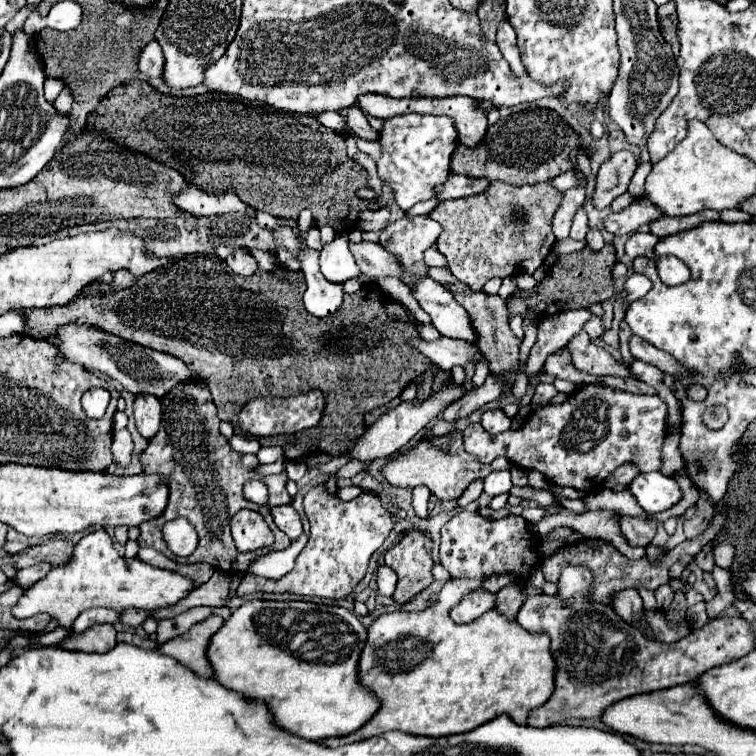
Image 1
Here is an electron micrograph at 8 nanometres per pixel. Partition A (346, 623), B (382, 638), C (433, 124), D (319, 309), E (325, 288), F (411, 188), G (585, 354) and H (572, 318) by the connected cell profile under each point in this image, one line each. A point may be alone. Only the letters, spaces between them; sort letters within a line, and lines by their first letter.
A
B
C F
D E
G
H

